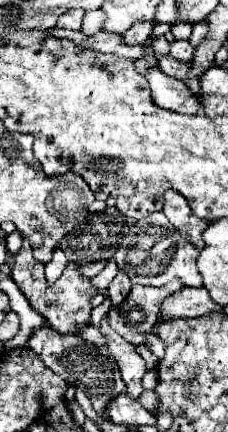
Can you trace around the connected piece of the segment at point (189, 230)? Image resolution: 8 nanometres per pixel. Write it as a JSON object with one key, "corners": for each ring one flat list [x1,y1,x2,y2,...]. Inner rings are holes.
{"corners":[[169,189,165,193,165,205,163,205,163,213,167,215,167,219,175,225,175,229,197,249,203,249,205,243,201,239,201,233,207,229,209,221,203,221,199,217,193,215,187,199,179,193]]}

